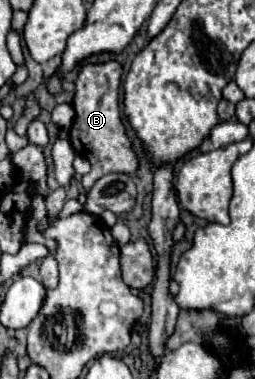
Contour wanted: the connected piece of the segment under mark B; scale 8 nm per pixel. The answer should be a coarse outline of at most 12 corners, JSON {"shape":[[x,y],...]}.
{"shape":[[84,64],[74,82],[70,142],[92,164],[132,174],[136,154],[118,108],[122,66]]}

